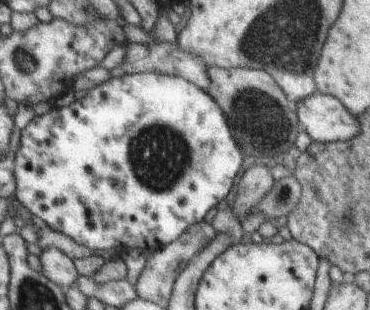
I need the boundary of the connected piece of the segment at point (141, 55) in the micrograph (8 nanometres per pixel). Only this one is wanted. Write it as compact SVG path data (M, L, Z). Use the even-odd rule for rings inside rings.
M128 43L126 57L119 65L125 74L156 72L170 77L182 77L208 90L210 77L202 57L184 53L178 44Z

